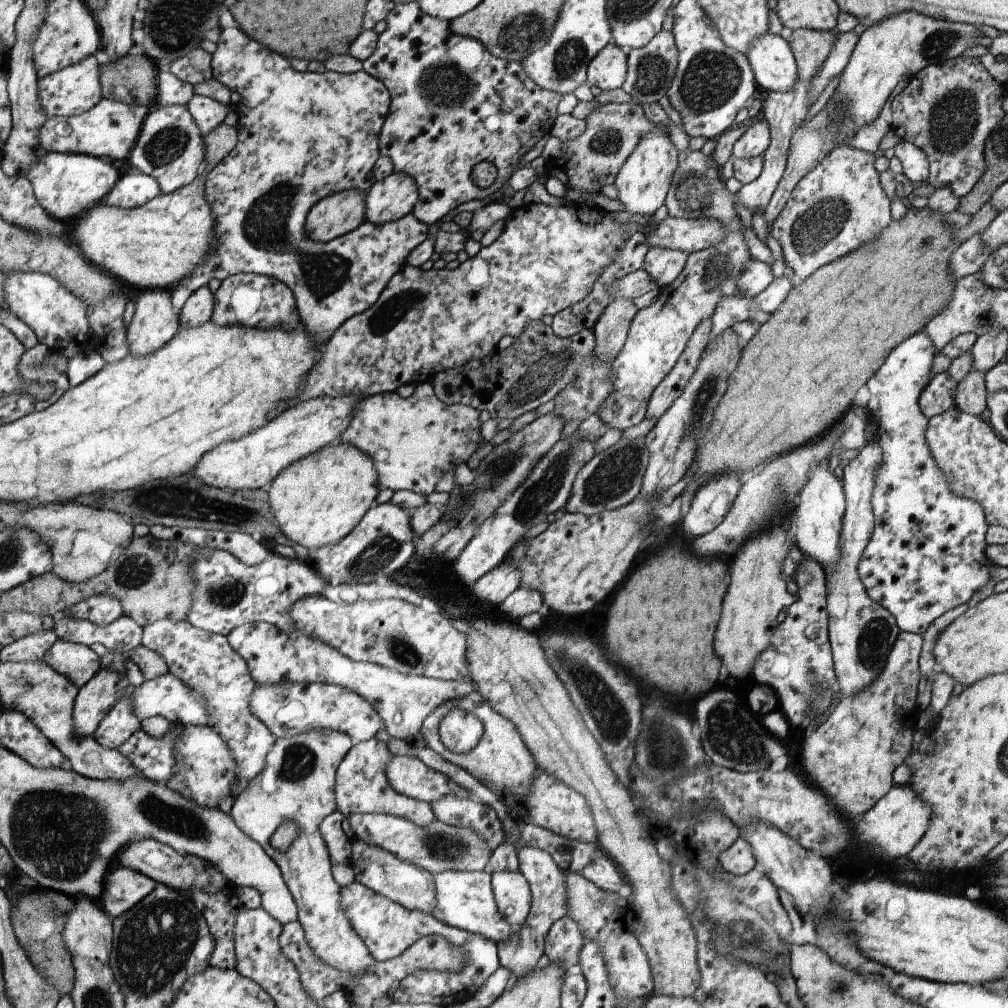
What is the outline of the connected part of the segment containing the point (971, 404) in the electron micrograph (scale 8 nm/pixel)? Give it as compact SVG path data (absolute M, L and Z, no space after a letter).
M971 369L957 384L954 395L954 406L965 413L980 416L987 407L988 394L985 374L979 370Z

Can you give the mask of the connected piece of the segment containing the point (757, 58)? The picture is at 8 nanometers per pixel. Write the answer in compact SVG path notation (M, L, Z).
M774 33L758 35L750 41L747 59L760 93L793 89L799 74L789 42Z

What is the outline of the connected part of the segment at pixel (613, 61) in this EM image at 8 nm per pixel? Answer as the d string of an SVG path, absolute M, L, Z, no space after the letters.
M610 40L588 65L586 83L589 87L616 90L623 85L626 75L627 51Z

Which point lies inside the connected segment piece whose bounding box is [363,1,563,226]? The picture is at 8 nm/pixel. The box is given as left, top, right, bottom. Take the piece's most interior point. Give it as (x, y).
(454, 104)

